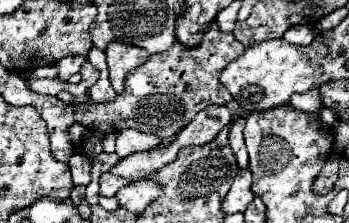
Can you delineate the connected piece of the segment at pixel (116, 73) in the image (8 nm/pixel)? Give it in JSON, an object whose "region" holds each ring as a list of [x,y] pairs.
{"region":[[[109,43],[105,49],[105,55],[107,55],[107,65],[109,65],[109,79],[117,93],[123,91],[127,73],[149,59],[147,51],[141,51],[141,47],[133,47],[125,43]]]}

